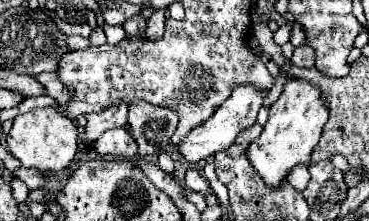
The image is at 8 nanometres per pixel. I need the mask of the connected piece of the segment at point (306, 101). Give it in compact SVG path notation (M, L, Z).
M290 77L284 83L284 91L276 103L270 107L268 123L262 129L262 135L248 147L248 159L254 169L260 173L268 187L278 187L280 181L290 173L298 163L310 165L310 153L318 145L322 135L322 125L328 121L328 107L318 85L312 85L306 79Z

